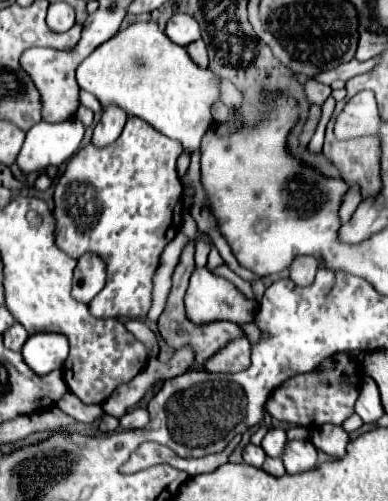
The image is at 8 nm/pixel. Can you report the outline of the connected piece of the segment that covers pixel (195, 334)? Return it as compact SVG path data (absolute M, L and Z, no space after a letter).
M190 240L184 250L182 250L182 256L180 256L180 262L172 274L172 290L168 294L168 304L158 320L158 332L160 336L164 338L164 342L168 346L172 346L174 350L178 350L178 346L184 346L184 344L190 344L194 346L196 350L196 362L198 366L202 366L202 362L206 358L210 358L210 354L216 354L226 342L230 342L230 338L236 338L238 334L242 334L242 330L234 324L234 322L212 322L212 324L194 324L188 316L186 316L186 308L184 308L184 294L186 294L186 288L188 288L188 278L194 270L194 252L196 252L196 246L194 242Z

